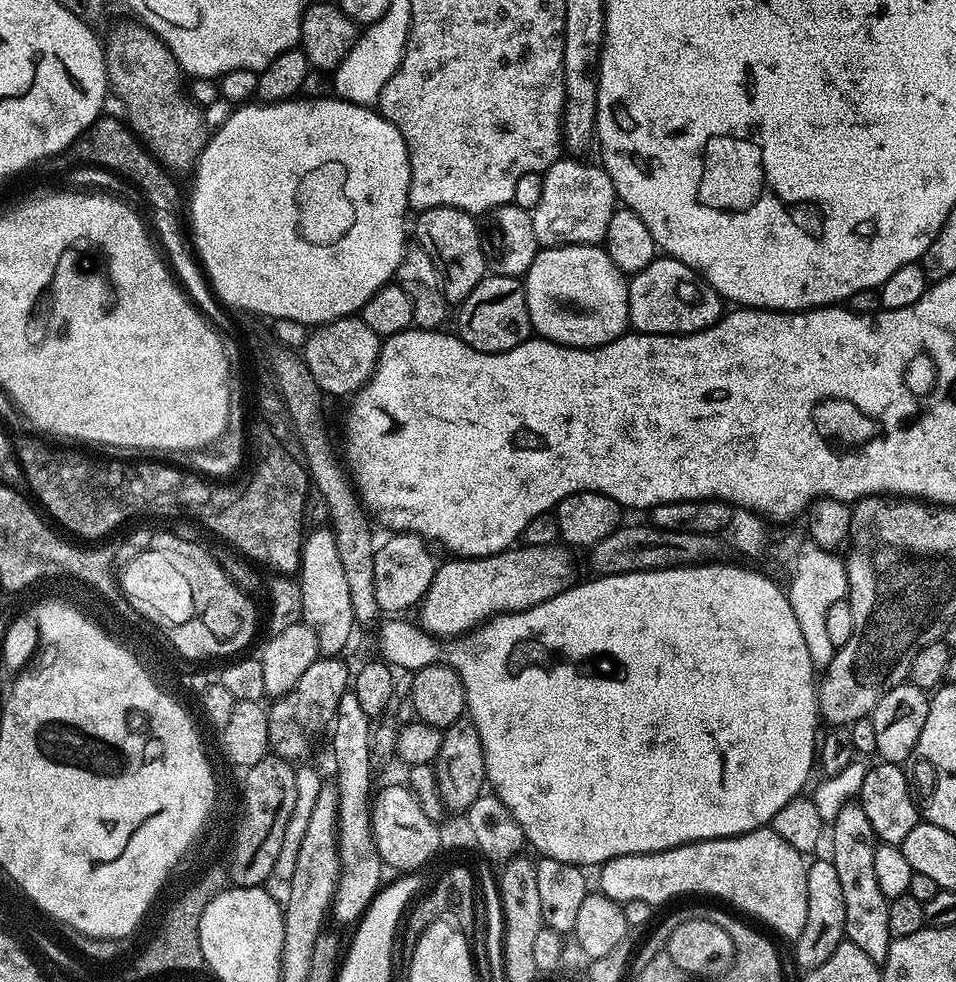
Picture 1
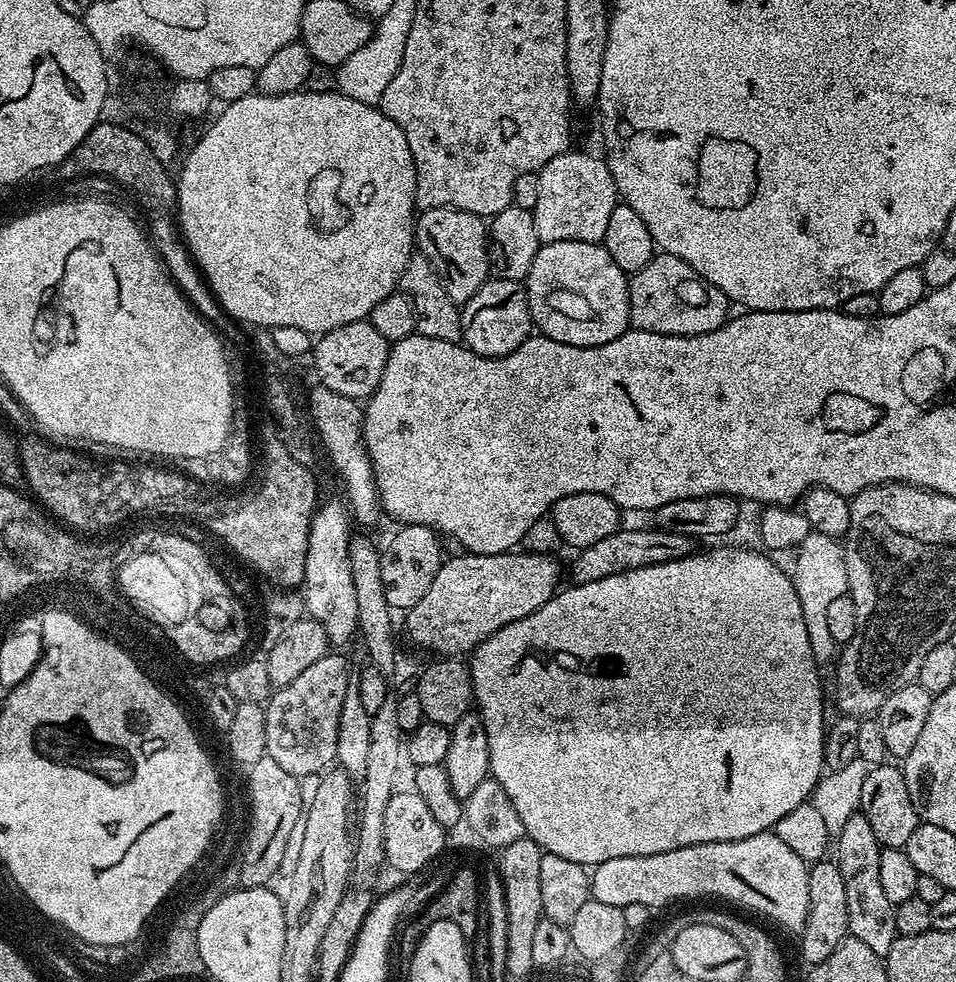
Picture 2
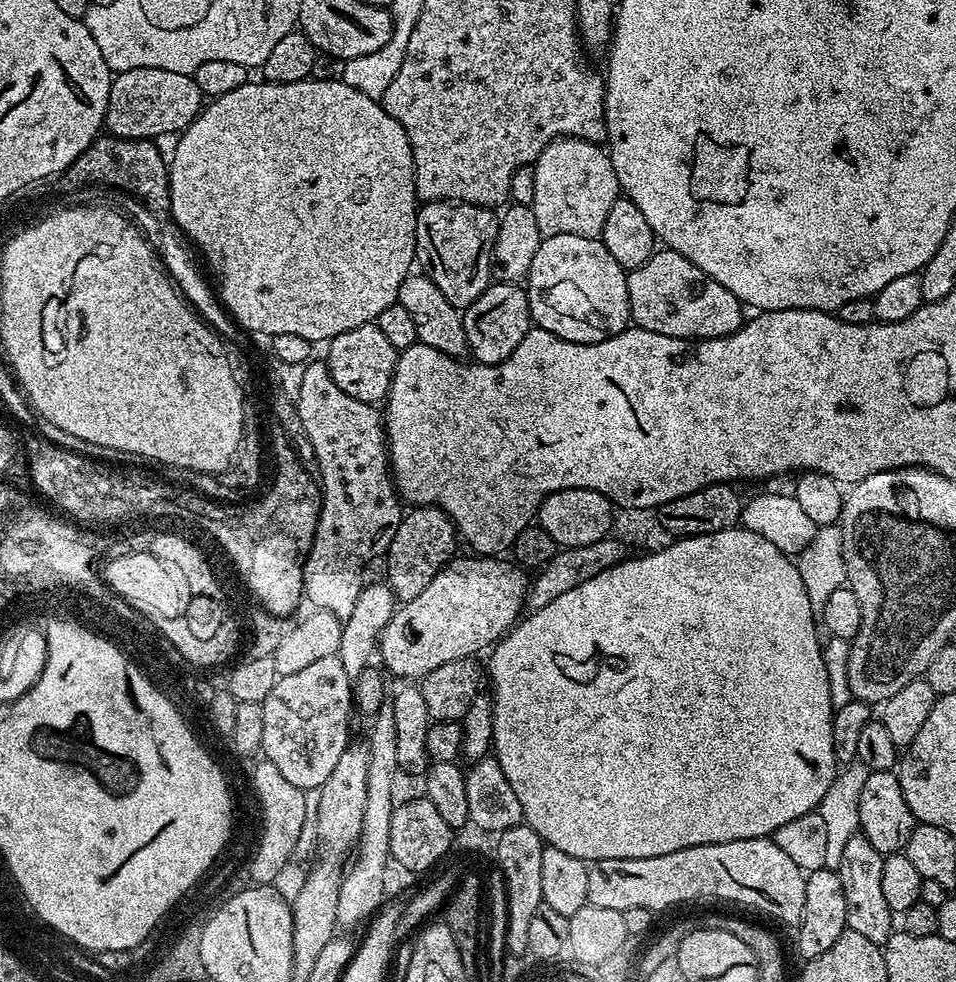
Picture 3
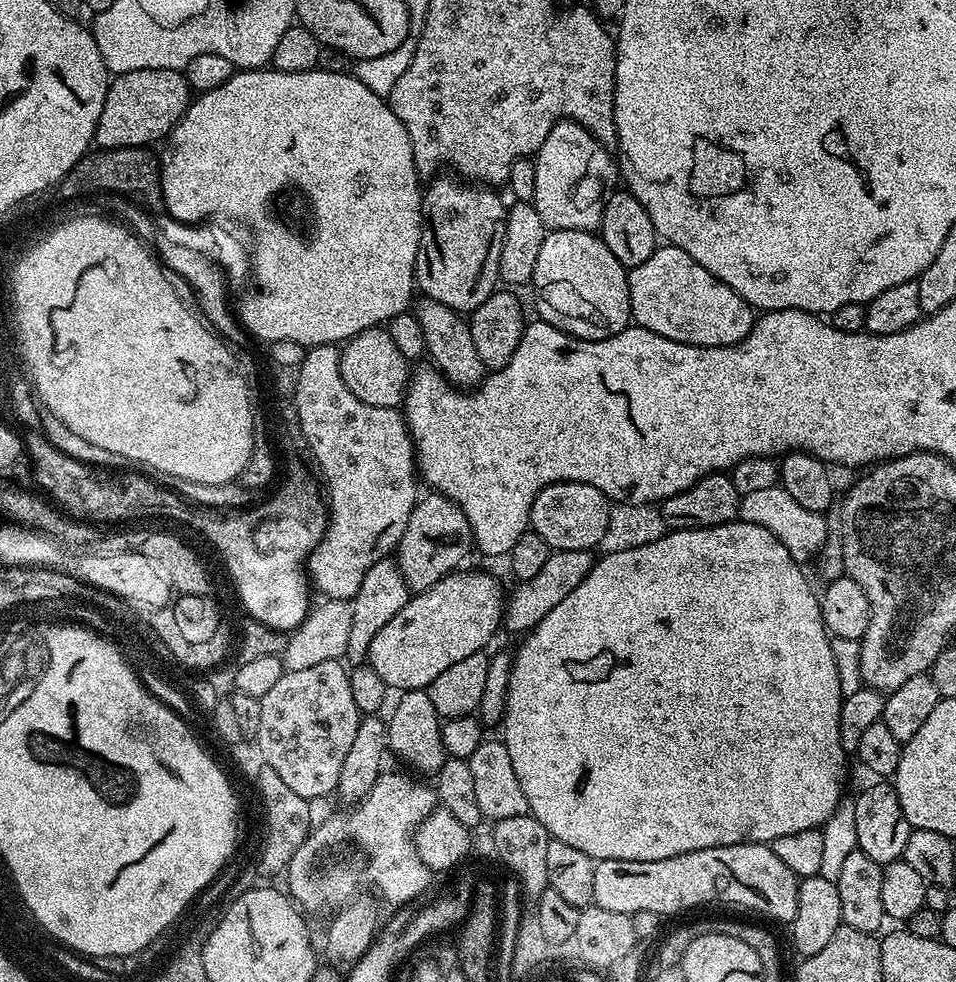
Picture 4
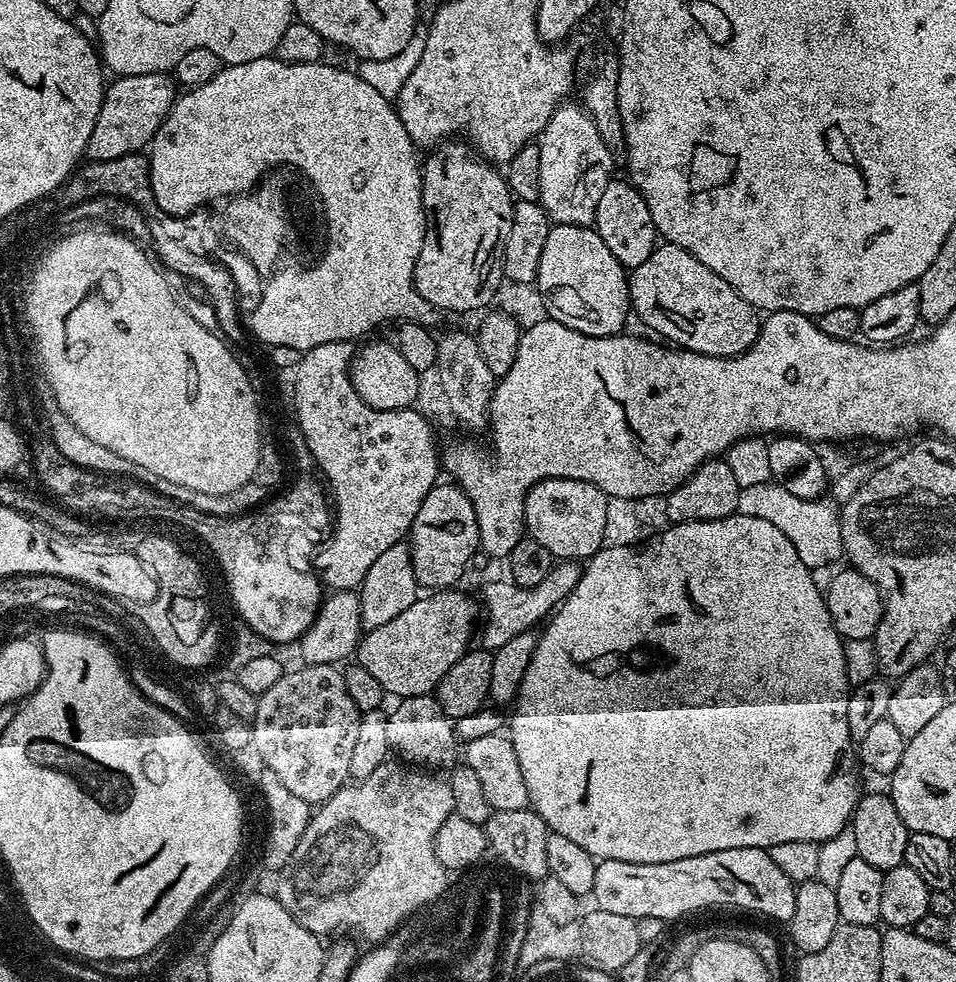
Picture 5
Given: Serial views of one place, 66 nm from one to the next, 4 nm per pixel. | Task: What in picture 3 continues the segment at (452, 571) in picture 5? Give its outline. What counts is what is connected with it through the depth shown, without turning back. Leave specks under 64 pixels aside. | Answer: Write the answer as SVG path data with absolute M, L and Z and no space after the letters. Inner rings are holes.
M416 506L408 511L403 513L386 553L386 561L388 560L386 583L400 602L418 598L418 594L422 594L422 590L426 590L426 586L434 582L434 574L441 572L444 565L453 559L457 551L456 540L458 544L456 525L441 508Z

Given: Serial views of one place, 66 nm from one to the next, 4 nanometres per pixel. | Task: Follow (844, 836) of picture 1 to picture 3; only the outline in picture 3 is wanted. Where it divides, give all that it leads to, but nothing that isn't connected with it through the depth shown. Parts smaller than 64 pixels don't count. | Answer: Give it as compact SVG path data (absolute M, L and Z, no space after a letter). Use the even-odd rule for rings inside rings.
M863 834L854 835L843 847L842 860L838 869L842 878L842 894L846 894L846 918L848 927L858 930L870 942L883 945L894 931L894 914L886 906L886 897L882 894L882 866L884 857Z

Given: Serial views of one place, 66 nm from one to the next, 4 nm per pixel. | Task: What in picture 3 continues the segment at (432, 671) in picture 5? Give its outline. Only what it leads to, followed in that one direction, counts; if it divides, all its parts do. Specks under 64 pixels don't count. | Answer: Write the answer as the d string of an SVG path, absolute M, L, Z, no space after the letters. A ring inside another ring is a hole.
M492 554L467 555L457 555L449 560L441 572L434 574L434 582L430 582L430 586L426 586L426 590L422 590L418 598L403 601L396 608L389 624L381 631L379 640L378 656L382 662L384 659L383 667L389 673L392 671L396 676L422 678L430 674L430 670L446 666L446 662L454 662L467 656L479 657L483 648L491 649L521 619L528 599L529 573L508 558L497 558Z

